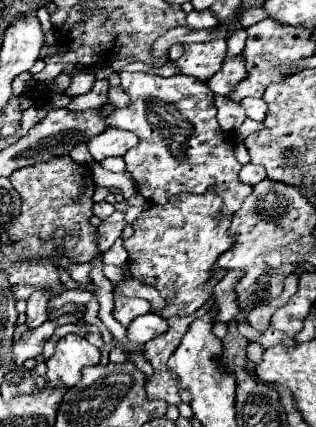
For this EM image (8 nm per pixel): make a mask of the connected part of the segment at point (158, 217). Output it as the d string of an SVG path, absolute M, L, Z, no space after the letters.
M215 189L203 195L183 193L171 199L171 203L151 205L149 211L133 223L133 237L123 243L129 253L127 267L137 281L155 287L167 301L167 307L157 311L161 317L191 315L211 297L215 283L207 281L221 277L215 265L217 257L235 243L235 237L229 233L231 217L221 209L223 199Z

